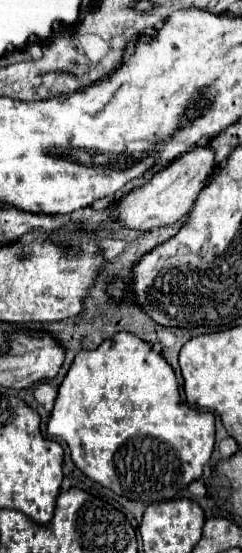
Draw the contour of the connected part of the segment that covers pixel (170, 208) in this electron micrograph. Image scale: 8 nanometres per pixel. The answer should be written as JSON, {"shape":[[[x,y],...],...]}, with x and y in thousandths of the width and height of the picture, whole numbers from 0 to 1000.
{"shape":[[[818,260],[818,268],[769,275],[769,282],[711,289],[686,304],[669,304],[669,311],[653,311],[595,336],[512,351],[488,365],[488,398],[545,416],[636,416],[661,409],[719,405],[727,398],[744,398],[760,387],[785,383],[818,347],[851,336],[860,322],[893,311],[893,304],[901,297],[876,264]]]}

